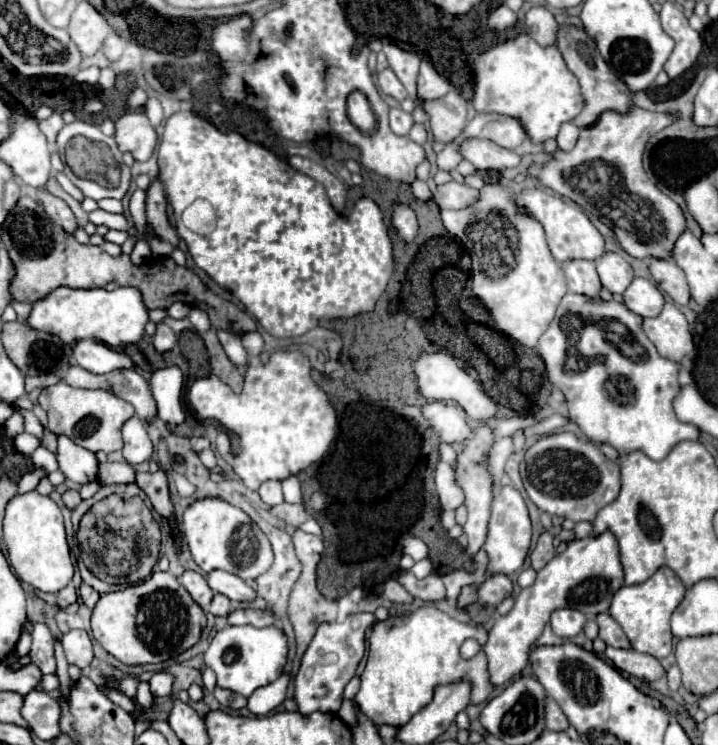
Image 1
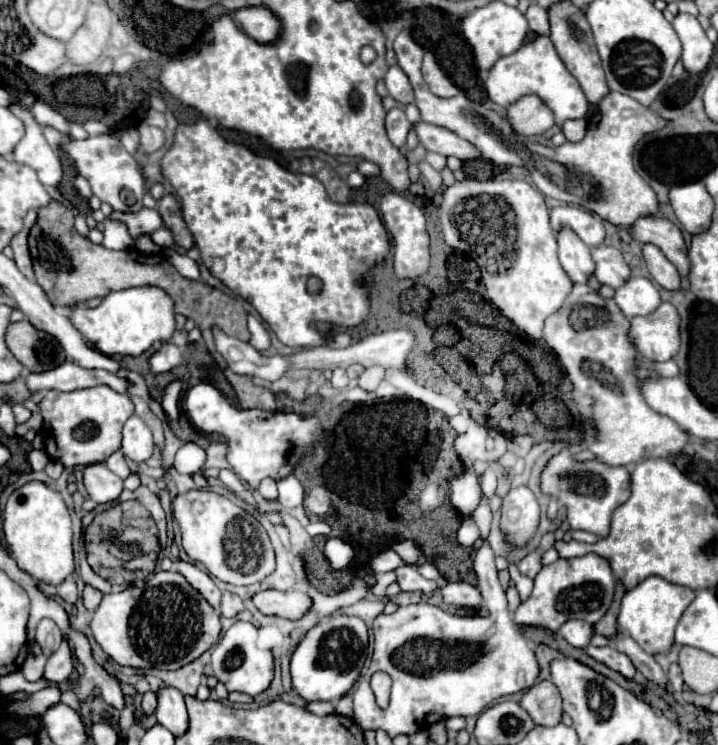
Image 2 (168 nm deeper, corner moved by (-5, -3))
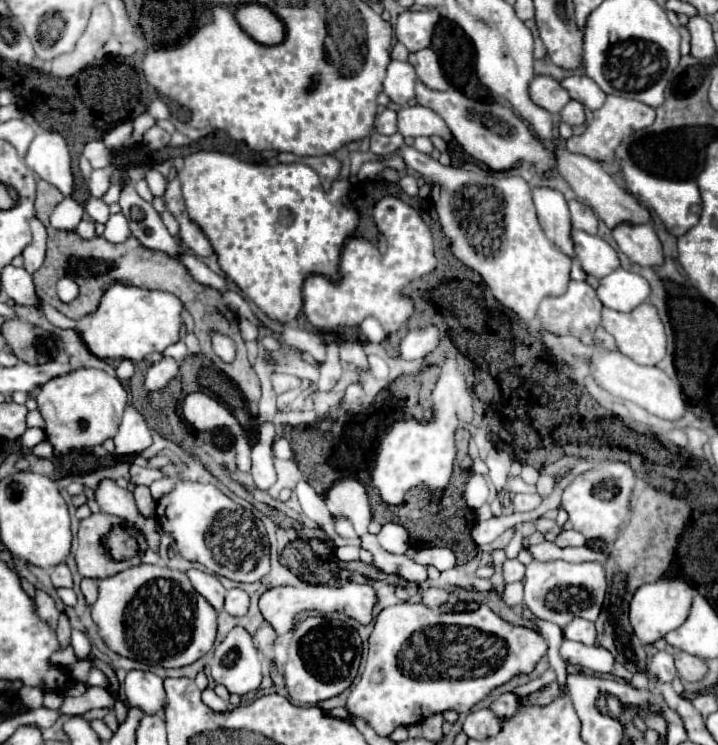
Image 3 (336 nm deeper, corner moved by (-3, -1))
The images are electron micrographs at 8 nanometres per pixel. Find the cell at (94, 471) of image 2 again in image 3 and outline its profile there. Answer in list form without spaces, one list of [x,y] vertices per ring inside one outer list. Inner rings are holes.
[[[104,480],[96,490],[96,502],[102,512],[118,516],[122,522],[136,528],[146,538],[146,544],[158,552],[160,534],[156,532],[156,520],[138,512],[132,492],[120,488],[114,480]]]

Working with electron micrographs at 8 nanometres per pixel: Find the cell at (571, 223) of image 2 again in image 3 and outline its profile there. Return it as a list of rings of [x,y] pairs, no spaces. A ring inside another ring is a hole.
[[[570,200],[568,202],[570,216],[572,216],[572,226],[578,230],[584,230],[588,234],[596,234],[598,230],[598,218],[596,214],[580,200]]]

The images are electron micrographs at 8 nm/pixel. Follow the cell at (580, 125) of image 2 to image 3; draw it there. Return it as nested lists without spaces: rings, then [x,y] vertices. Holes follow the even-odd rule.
[[[570,100],[570,102],[562,108],[562,112],[560,112],[560,120],[562,120],[562,122],[568,122],[570,126],[580,126],[580,124],[584,124],[584,120],[586,120],[584,104]]]

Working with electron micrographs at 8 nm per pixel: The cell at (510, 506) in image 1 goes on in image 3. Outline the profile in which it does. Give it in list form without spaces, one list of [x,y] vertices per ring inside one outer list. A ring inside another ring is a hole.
[[[516,494],[514,496],[514,510],[516,512],[528,512],[532,508],[538,508],[540,496],[538,494]]]

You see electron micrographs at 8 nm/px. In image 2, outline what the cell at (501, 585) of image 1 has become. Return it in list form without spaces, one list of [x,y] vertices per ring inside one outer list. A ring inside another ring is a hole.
[[[466,582],[446,584],[442,588],[442,596],[444,596],[444,602],[452,606],[478,606],[482,600],[480,588]]]

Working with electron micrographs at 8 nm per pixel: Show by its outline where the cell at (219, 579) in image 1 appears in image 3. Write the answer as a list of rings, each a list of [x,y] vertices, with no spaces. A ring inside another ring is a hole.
[[[348,582],[342,586],[322,586],[322,584],[302,584],[302,586],[284,586],[276,590],[268,590],[260,598],[260,610],[264,616],[274,624],[278,634],[288,632],[294,626],[294,614],[302,610],[316,610],[320,614],[324,612],[340,612],[344,616],[350,616],[358,620],[360,624],[370,624],[372,622],[372,610],[376,606],[376,590],[372,584],[358,584],[358,582]]]

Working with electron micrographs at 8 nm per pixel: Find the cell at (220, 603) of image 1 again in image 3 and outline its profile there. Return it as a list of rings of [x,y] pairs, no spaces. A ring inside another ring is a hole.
[[[232,588],[226,596],[226,604],[224,604],[224,610],[232,616],[244,616],[250,608],[250,596],[240,590],[240,588]]]

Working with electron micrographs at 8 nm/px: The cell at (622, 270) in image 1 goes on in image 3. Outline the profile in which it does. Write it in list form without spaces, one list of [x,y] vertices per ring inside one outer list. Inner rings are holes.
[[[572,230],[574,254],[586,274],[602,278],[620,266],[616,250],[604,242],[600,236],[586,234],[582,230]]]

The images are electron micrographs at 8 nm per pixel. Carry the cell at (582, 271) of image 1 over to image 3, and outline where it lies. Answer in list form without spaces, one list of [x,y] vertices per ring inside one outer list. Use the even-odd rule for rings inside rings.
[[[536,186],[532,188],[532,200],[538,212],[540,226],[544,228],[546,236],[568,256],[574,256],[574,244],[570,242],[570,212],[568,204],[562,196],[562,192],[548,188],[548,186]]]

